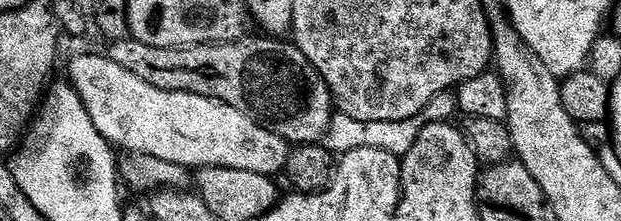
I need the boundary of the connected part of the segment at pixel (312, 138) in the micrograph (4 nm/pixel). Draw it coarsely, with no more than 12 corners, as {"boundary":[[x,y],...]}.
{"boundary":[[296,43],[107,55],[155,89],[217,99],[290,145],[320,144],[333,94]]}

